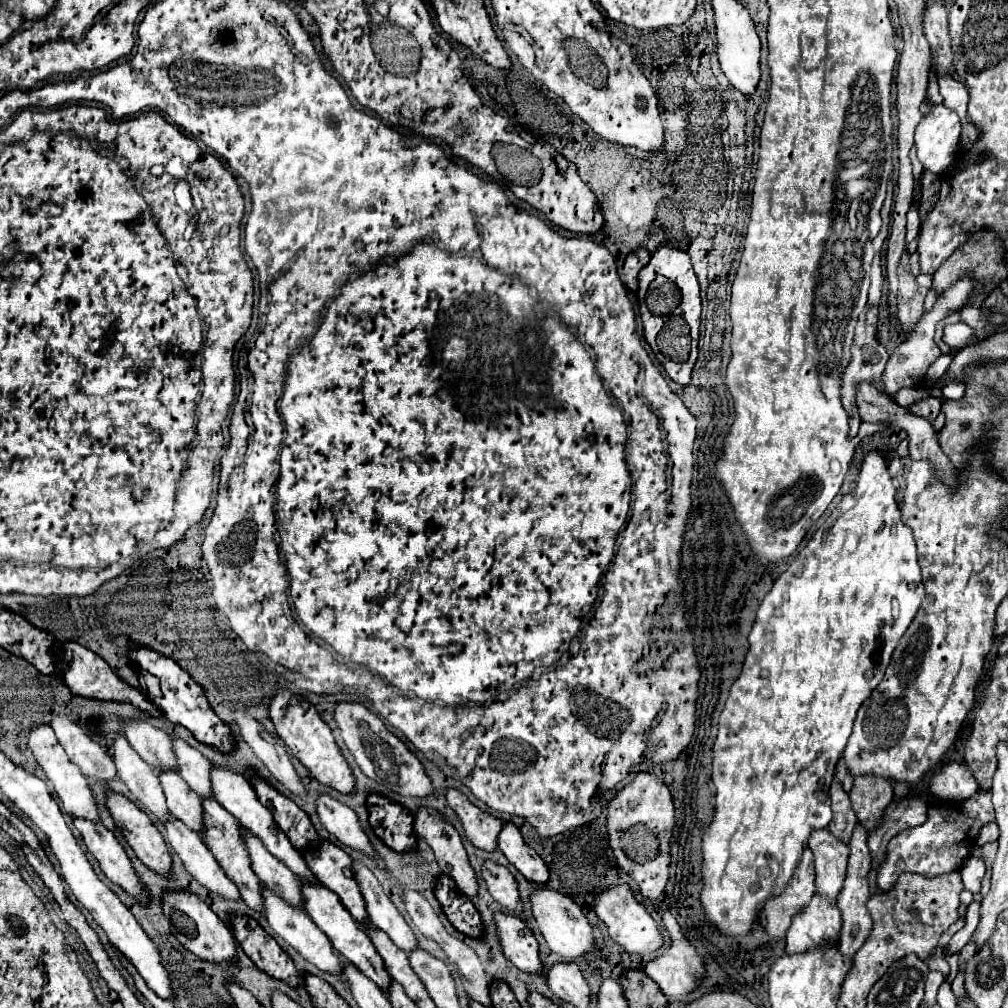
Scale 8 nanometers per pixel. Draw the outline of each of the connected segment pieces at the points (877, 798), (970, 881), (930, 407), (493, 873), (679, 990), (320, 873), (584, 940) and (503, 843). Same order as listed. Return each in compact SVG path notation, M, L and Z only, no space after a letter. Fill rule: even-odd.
M857 777L849 797L853 803L853 811L859 823L871 833L883 821L883 811L893 801L893 785L891 781L875 779L875 777Z
M969 857L967 861L965 861L965 867L961 867L961 877L963 877L963 887L967 889L967 891L971 891L973 895L975 893L979 893L979 889L981 889L981 881L983 881L983 877L985 877L985 863L983 861L979 861L979 859L975 859L975 857Z
M925 398L908 406L907 411L911 411L911 413L915 413L915 415L919 415L932 423L941 411L940 401L941 399L939 398ZM911 408L913 408L913 410Z
M483 861L481 865L481 877L487 883L487 889L491 893L491 897L501 903L503 907L511 909L513 913L517 913L521 917L521 901L519 901L519 891L517 891L517 881L515 877L509 873L509 869L497 865L495 861Z
M669 911L663 913L663 925L671 937L671 945L663 955L649 961L643 971L659 985L665 995L685 997L703 977L703 959L687 943L681 927Z
M321 839L321 847L317 847L317 851L309 851L309 855L303 857L309 863L309 869L313 871L317 881L335 891L349 913L363 925L367 919L367 911L359 885L353 877L351 857L337 845L331 845L331 841L327 839Z
M537 885L531 891L531 911L535 917L535 923L547 941L549 949L561 955L565 961L573 961L575 957L581 957L593 949L593 935L591 935L591 925L583 913L583 909L567 895L549 889L545 885Z
M513 823L503 825L497 843L499 851L509 859L509 863L513 863L529 881L545 883L549 879L549 871L543 859L529 845L525 845L521 831Z

